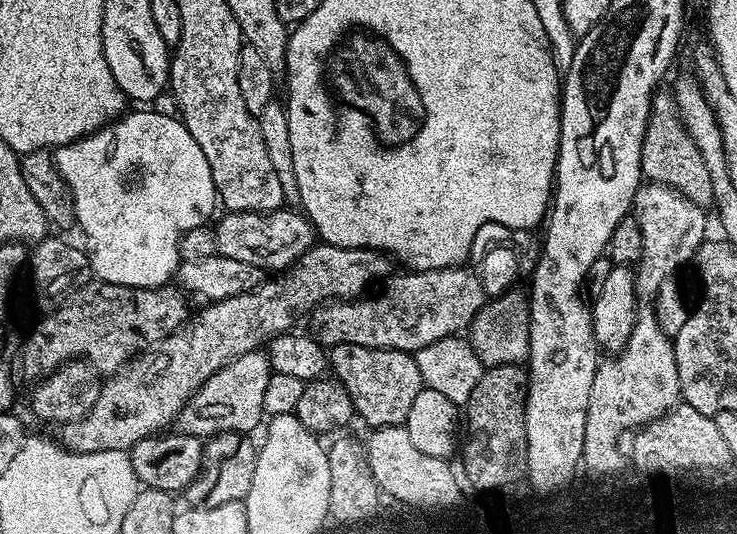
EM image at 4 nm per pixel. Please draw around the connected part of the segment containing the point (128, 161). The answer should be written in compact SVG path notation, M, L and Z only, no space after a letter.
M131 110L125 111L119 118L107 123L103 128L99 128L97 132L91 132L88 136L85 136L82 140L77 140L74 146L61 146L55 149L54 159L56 162L56 170L60 173L60 176L64 179L65 184L68 186L68 194L72 198L72 211L74 213L75 223L80 223L80 228L84 231L84 236L88 239L86 243L88 253L88 267L91 275L95 277L97 281L105 284L117 284L118 286L130 286L131 288L163 288L175 277L176 268L179 266L181 257L179 254L179 242L183 238L183 235L187 231L194 229L194 227L202 227L207 225L209 221L213 219L212 211L218 208L218 197L216 195L216 187L214 186L214 178L210 174L210 162L206 162L206 154L202 154L202 146L198 146L198 142L194 142L194 138L190 134L190 130L186 130L183 120L176 116L167 116L166 114L158 114L151 110L145 110L145 112L131 112Z

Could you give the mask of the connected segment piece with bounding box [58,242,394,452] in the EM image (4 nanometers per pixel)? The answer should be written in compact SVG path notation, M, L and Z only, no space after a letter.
M323 242L313 243L312 248L306 250L306 254L302 254L302 258L298 258L291 268L285 268L275 278L265 279L257 291L205 303L205 308L197 316L195 313L181 328L153 344L148 351L133 356L119 372L105 379L108 381L98 388L94 406L82 419L59 425L59 443L69 452L128 452L147 436L163 433L167 429L164 427L179 417L182 406L186 406L186 402L204 385L210 374L214 374L242 354L257 351L272 337L289 331L295 325L292 323L295 322L296 316L302 315L303 312L304 315L311 313L317 304L329 300L355 300L363 297L375 280L383 281L393 271L392 267L393 261L385 253L376 252L373 248L343 248Z

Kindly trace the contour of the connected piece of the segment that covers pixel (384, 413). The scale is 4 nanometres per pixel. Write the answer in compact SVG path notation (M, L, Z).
M334 344L328 352L328 362L335 379L340 381L346 394L350 394L355 415L359 419L361 416L369 429L404 426L414 398L425 387L416 357L411 352Z

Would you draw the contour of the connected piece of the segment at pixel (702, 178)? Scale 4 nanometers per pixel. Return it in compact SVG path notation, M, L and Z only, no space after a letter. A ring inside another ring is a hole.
M657 91L652 97L652 113L646 126L646 138L642 142L640 171L645 181L677 188L687 200L707 209L713 203L714 186L710 170L706 170L706 158L702 158L694 138L690 138L686 126L680 121L675 95L664 91Z

